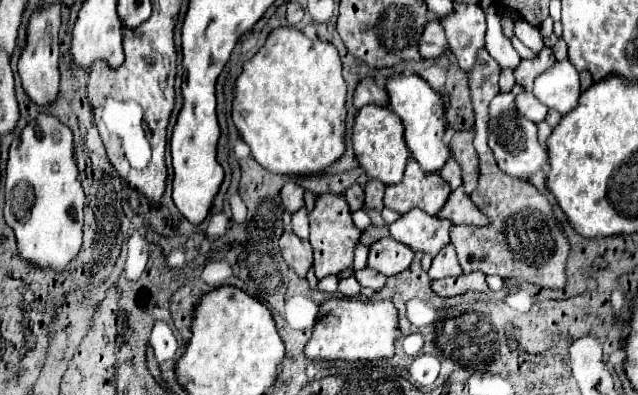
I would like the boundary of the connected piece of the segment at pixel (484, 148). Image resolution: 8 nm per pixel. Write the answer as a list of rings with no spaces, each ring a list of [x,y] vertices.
[[[486,48],[478,52],[478,64],[474,72],[468,74],[470,82],[470,96],[476,114],[476,138],[474,148],[480,156],[480,180],[476,190],[470,194],[472,202],[490,218],[490,226],[454,226],[452,228],[452,246],[456,248],[458,262],[464,274],[470,272],[484,272],[486,276],[496,274],[504,280],[524,280],[540,288],[562,290],[568,282],[566,276],[566,262],[570,254],[570,242],[564,230],[558,226],[554,218],[554,210],[550,202],[540,194],[534,184],[522,182],[516,178],[506,176],[500,172],[494,154],[488,148],[488,118],[490,118],[490,100],[498,94],[498,76],[500,66],[492,60]]]

